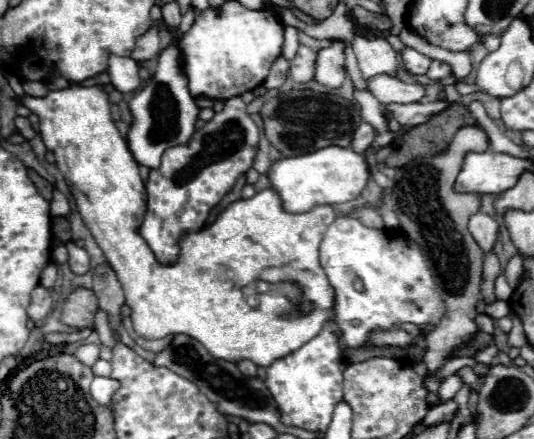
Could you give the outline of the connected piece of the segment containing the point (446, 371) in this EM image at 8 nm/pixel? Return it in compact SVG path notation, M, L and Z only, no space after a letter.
M452 357L435 372L434 376L436 379L442 381L459 371L462 367L474 367L476 363L473 357Z

